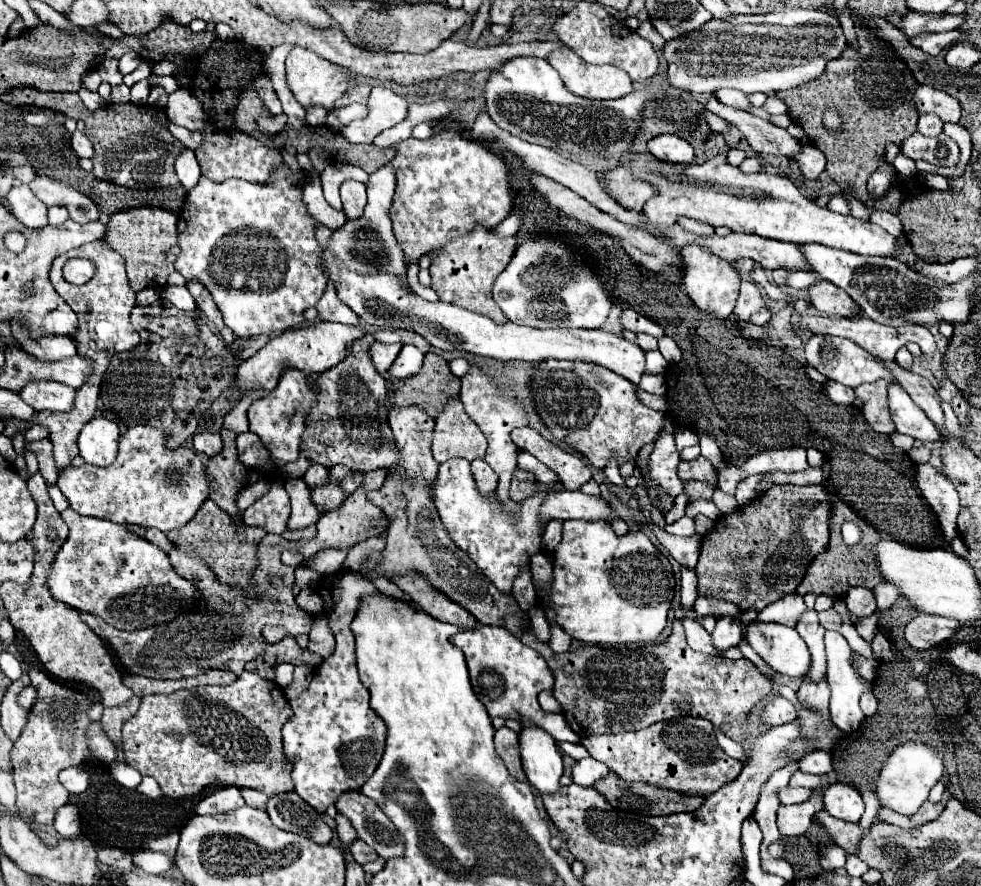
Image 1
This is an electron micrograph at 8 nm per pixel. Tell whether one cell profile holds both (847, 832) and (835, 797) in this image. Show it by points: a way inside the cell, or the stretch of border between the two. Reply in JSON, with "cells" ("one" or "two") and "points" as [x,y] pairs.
{"cells":"two","points":[[824,808],[827,808],[827,811],[830,814],[833,814],[835,817],[838,817],[839,819],[844,819],[845,821],[858,823]]}

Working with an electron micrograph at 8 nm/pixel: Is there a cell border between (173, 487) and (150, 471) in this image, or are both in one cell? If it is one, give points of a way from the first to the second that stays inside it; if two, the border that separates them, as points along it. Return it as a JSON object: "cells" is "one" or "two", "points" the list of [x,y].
{"cells":"one","points":[[158,495],[144,482]]}

